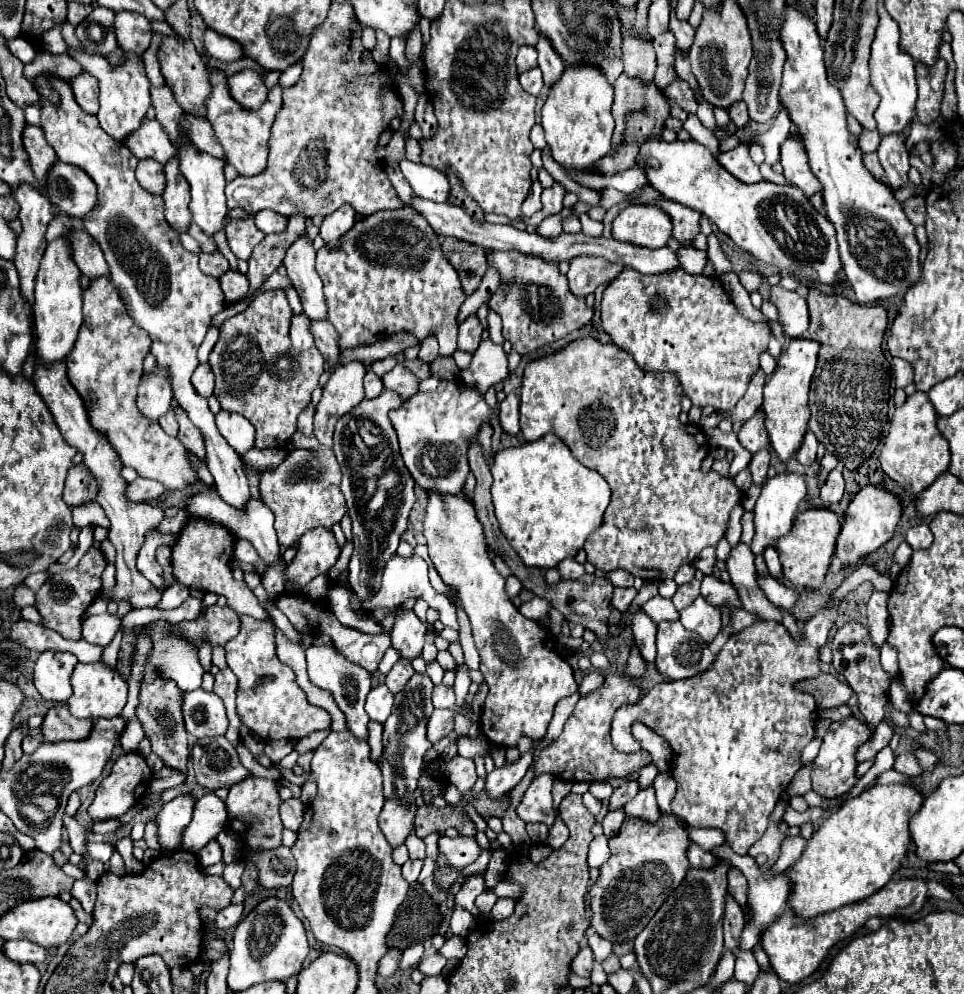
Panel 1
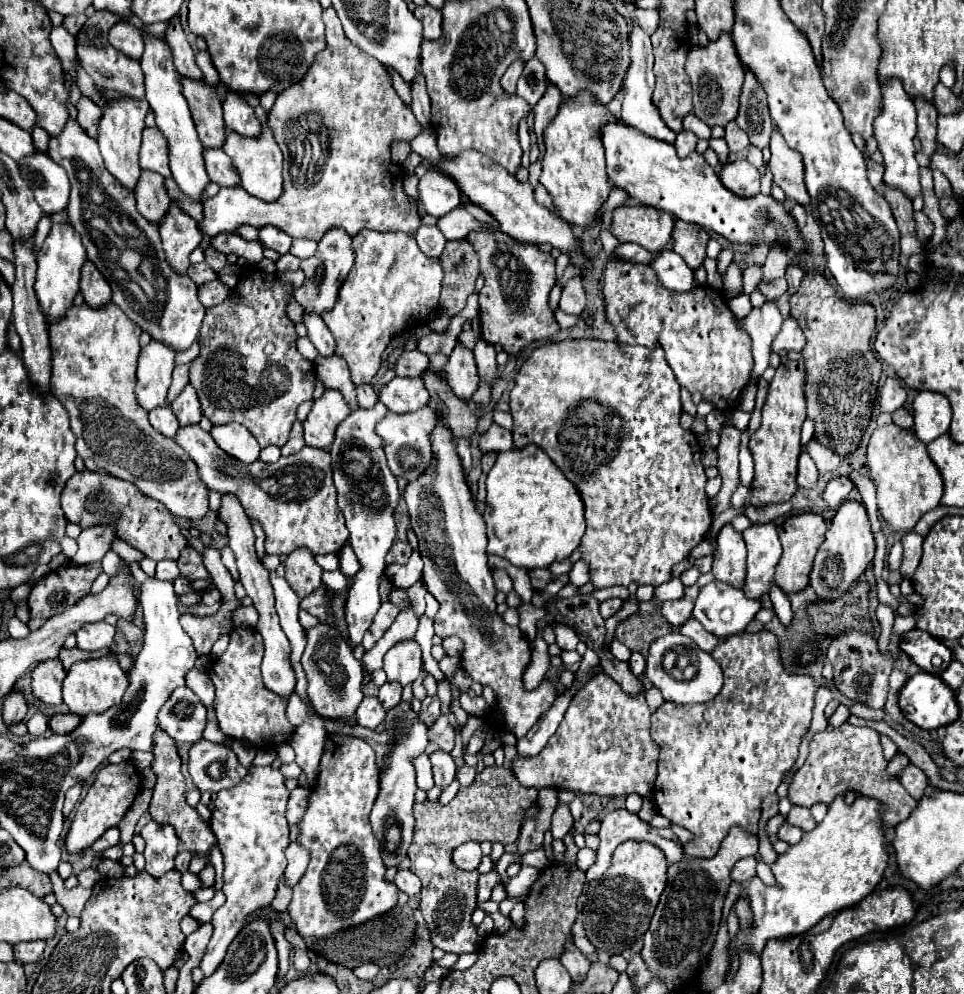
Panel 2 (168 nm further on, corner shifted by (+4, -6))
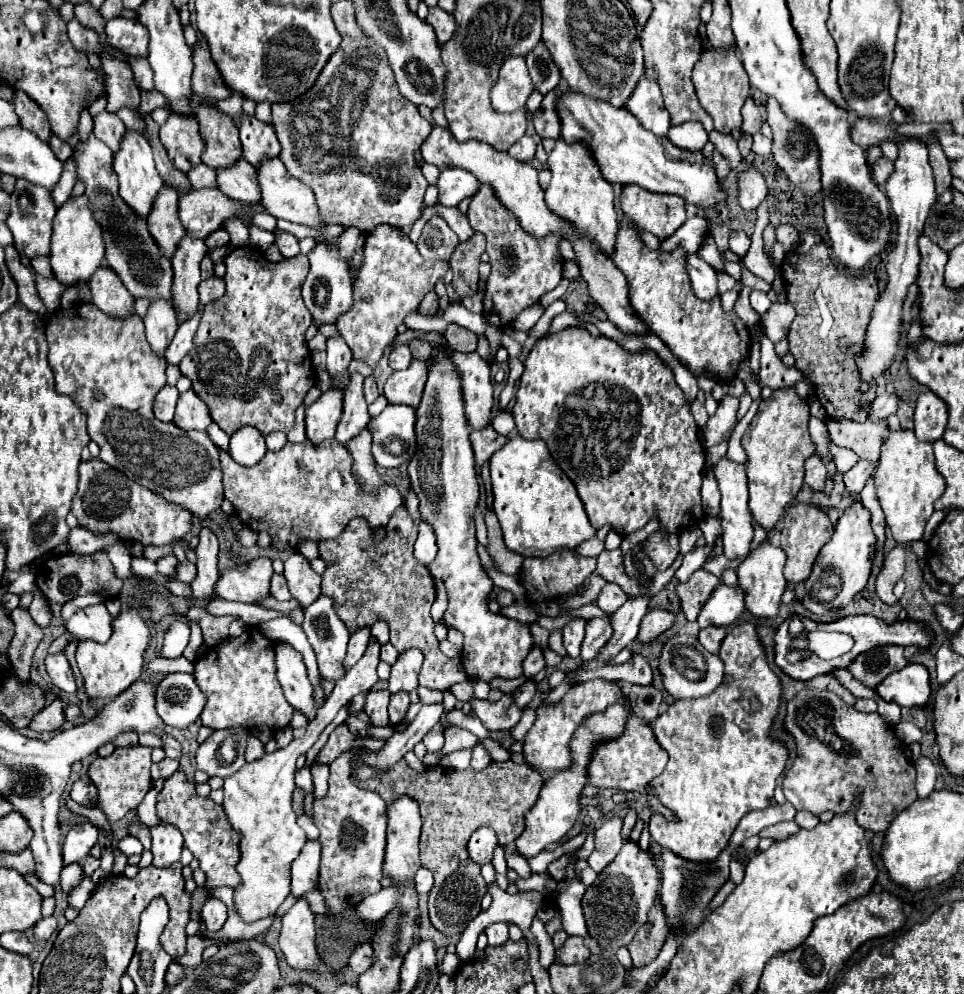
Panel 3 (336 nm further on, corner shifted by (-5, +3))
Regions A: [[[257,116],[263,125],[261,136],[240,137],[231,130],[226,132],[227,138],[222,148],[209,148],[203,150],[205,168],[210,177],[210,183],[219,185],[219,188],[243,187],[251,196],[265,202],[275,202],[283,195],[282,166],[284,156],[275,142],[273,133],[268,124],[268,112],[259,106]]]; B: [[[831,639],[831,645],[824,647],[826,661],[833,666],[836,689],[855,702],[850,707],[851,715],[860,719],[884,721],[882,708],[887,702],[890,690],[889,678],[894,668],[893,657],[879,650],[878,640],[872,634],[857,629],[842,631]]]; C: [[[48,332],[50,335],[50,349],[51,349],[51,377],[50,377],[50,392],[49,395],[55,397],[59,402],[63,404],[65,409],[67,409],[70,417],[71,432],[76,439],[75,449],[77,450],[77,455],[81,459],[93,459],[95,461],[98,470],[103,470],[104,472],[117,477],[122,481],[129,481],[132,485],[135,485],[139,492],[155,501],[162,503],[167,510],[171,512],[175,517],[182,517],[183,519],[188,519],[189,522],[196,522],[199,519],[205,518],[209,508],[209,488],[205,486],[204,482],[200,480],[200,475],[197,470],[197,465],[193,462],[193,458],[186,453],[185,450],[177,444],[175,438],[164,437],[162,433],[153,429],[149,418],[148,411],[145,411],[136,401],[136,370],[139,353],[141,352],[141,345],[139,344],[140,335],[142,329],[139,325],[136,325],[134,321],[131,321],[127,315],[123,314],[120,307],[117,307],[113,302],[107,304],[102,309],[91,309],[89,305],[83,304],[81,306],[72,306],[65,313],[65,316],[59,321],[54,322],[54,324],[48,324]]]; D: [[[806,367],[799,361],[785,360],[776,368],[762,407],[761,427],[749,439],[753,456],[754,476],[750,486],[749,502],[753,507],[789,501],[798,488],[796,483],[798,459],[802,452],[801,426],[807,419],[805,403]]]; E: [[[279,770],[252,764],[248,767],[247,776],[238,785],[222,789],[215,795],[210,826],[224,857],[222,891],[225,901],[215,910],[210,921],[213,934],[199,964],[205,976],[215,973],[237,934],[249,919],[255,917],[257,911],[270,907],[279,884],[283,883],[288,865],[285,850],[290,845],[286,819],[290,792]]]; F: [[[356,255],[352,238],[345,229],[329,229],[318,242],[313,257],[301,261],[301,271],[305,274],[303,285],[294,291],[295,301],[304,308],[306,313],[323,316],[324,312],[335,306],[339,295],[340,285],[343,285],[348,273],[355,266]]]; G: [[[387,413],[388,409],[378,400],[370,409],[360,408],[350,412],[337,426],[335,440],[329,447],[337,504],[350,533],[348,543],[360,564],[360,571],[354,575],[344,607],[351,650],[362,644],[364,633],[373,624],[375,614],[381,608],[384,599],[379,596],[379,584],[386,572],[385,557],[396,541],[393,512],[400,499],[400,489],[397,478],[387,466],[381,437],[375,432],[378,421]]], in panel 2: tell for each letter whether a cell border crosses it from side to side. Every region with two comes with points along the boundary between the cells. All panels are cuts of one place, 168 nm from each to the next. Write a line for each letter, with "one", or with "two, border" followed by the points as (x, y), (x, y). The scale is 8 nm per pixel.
A: two, border (222, 148), (231, 159), (238, 173), (240, 185)
B: two, border (855, 702), (859, 701), (874, 709), (881, 710)
C: one
D: one
E: one
F: one
G: one

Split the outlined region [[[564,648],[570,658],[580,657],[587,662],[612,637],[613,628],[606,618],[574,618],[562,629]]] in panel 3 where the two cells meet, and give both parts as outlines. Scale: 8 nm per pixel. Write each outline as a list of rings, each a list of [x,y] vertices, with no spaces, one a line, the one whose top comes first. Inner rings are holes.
[[[590,618],[586,621],[585,638],[581,646],[580,658],[587,662],[604,647],[612,637],[613,628],[606,618]]]
[[[574,618],[561,629],[564,648],[570,658],[580,657],[581,646],[585,638],[586,621],[584,618]]]

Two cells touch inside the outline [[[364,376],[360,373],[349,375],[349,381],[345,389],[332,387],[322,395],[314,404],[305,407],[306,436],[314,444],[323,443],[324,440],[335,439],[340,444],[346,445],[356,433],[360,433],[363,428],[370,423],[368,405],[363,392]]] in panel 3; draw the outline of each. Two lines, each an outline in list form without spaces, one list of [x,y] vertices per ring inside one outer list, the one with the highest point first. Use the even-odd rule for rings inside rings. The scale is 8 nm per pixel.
[[[360,373],[349,375],[344,392],[343,413],[336,430],[335,440],[346,445],[356,433],[360,433],[363,428],[370,423],[368,405],[363,392],[364,376]]]
[[[332,387],[327,392],[322,392],[314,404],[305,407],[305,432],[310,442],[320,444],[324,440],[335,439],[343,405],[343,389]]]

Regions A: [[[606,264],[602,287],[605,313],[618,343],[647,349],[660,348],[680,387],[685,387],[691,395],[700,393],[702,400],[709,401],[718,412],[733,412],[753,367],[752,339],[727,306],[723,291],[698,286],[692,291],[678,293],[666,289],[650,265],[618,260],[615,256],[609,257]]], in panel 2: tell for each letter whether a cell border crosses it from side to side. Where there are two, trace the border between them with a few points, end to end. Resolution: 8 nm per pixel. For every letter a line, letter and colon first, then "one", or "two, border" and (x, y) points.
A: one

